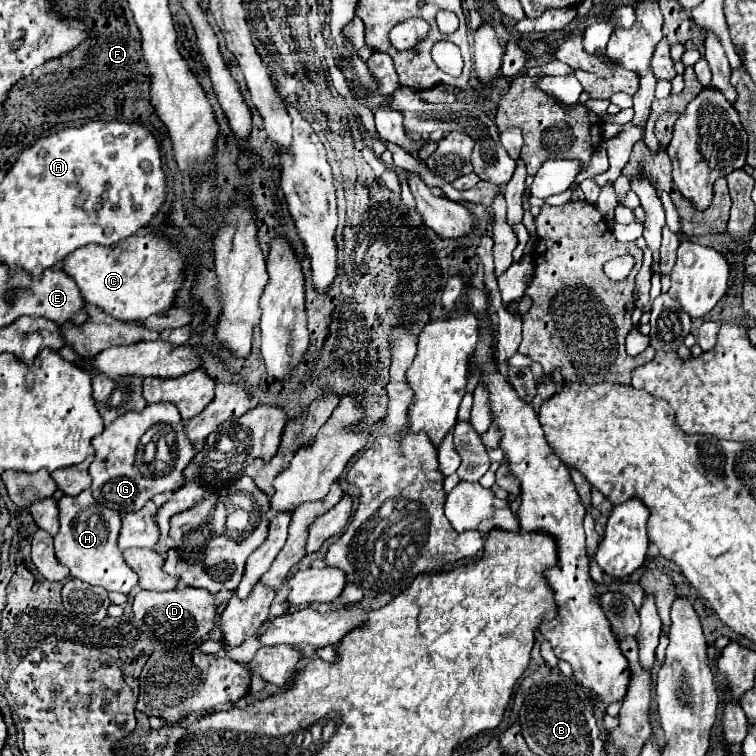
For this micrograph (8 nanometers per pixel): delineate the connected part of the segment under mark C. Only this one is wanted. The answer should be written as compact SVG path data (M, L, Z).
M148 233L132 235L110 247L100 247L100 245L80 247L80 251L74 251L62 261L62 271L76 281L82 299L124 323L140 323L150 315L170 309L174 295L182 285L182 267L184 267L184 255L176 247L172 247L170 241Z

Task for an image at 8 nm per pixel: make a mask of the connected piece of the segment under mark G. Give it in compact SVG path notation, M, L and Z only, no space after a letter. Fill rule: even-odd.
M152 403L146 405L144 411L130 411L114 419L96 439L92 439L92 447L96 449L94 461L90 465L90 477L92 477L92 495L102 507L110 507L114 511L136 511L140 509L148 499L152 499L156 493L174 491L182 487L184 477L182 469L190 463L194 457L194 447L184 435L184 425L178 409L172 403ZM152 425L168 425L172 429L172 441L170 441L170 453L172 453L172 467L166 475L160 477L146 477L140 473L140 469L134 465L134 457L140 445L142 433L146 433Z

